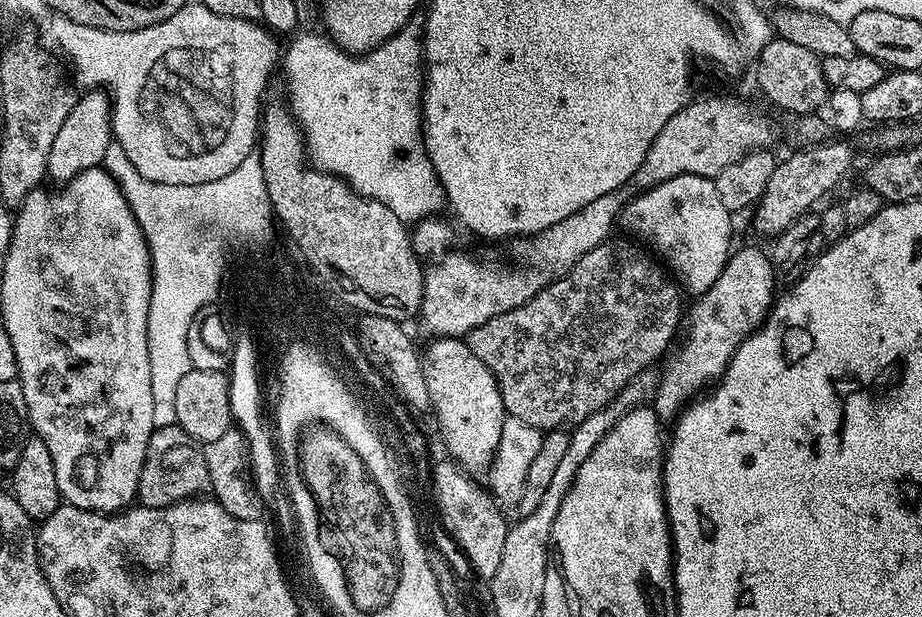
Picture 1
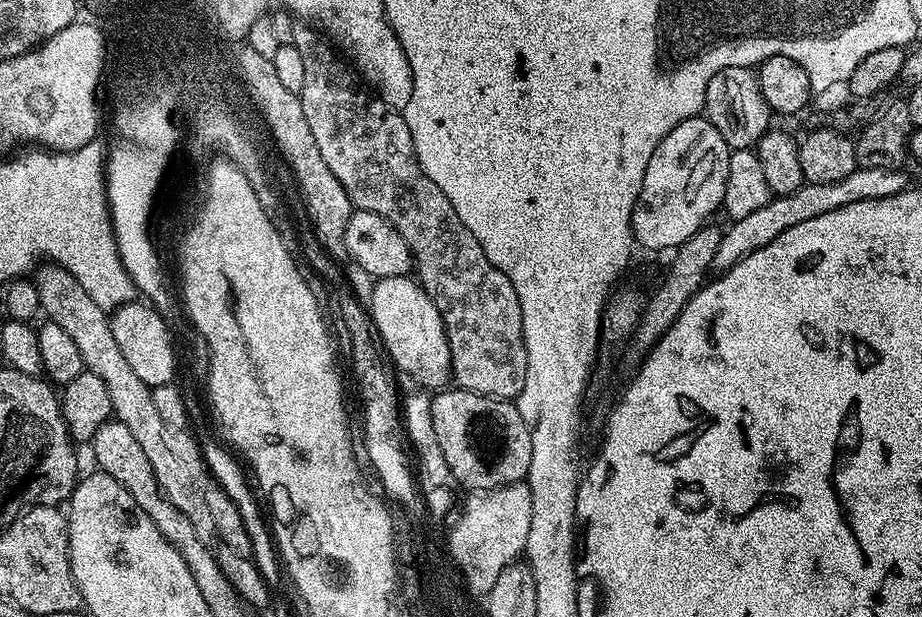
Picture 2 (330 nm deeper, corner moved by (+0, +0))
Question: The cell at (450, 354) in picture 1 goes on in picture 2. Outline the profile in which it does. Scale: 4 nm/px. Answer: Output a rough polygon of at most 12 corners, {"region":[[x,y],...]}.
{"region":[[408,274],[372,285],[387,359],[424,390],[452,380],[438,306]]}

